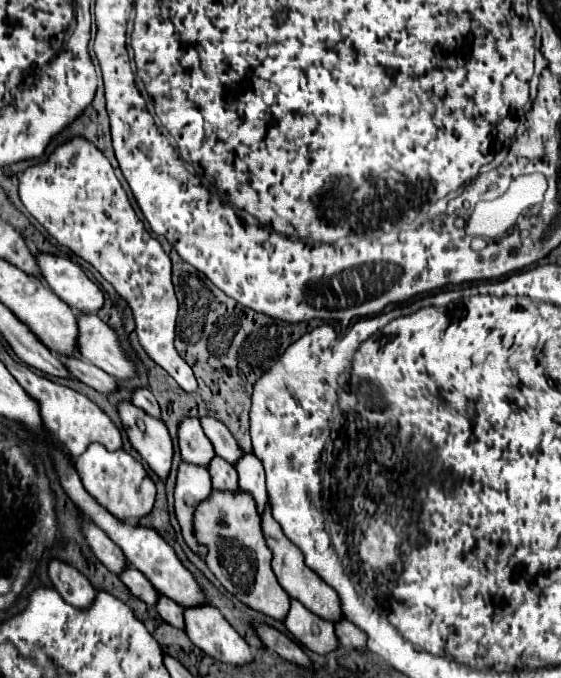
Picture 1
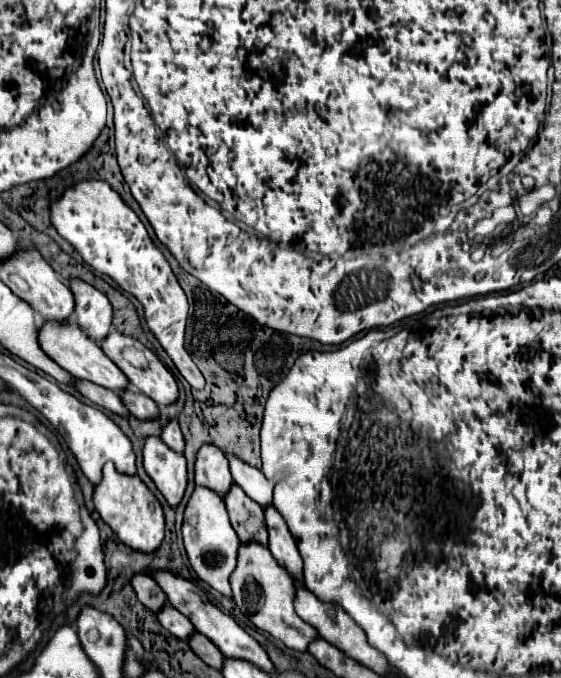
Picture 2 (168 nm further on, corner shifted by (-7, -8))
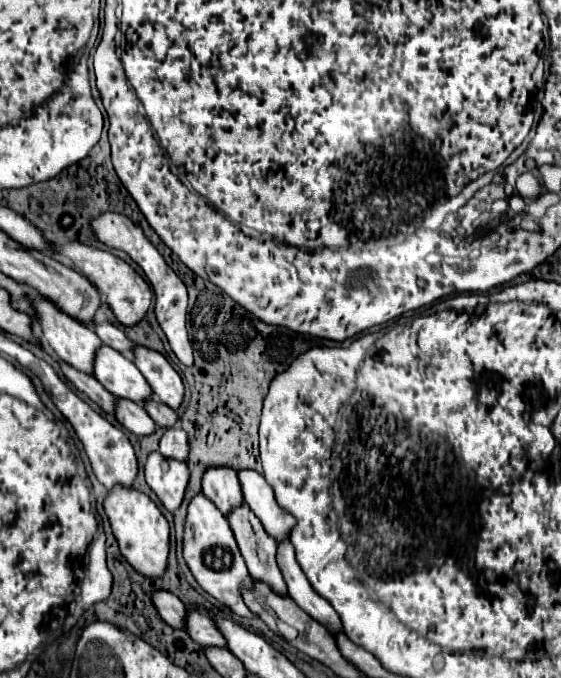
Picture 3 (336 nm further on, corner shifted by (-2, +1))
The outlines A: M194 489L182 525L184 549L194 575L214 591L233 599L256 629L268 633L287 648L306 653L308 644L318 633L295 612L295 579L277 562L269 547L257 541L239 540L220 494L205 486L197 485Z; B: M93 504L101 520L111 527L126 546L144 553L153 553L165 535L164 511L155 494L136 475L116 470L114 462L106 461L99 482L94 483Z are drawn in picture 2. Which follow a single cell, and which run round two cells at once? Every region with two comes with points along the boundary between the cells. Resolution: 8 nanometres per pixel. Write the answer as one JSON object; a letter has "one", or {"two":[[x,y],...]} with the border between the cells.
{"A":{"two":[[240,541],[236,552],[236,563],[229,576],[232,598]]},"B":"one"}

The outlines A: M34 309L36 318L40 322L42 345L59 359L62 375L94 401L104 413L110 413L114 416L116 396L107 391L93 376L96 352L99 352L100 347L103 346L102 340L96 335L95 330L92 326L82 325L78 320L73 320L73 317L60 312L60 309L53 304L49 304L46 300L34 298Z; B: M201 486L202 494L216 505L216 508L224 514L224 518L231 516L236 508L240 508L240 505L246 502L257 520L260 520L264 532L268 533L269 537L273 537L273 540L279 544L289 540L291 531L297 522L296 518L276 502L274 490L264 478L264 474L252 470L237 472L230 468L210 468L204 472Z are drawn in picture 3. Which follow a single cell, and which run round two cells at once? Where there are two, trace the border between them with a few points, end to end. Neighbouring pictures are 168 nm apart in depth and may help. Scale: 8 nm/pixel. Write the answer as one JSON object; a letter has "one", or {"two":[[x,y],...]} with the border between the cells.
{"A":{"two":[[59,360],[76,368],[92,376]]},"B":{"two":[[237,472],[241,487],[244,501]]}}

